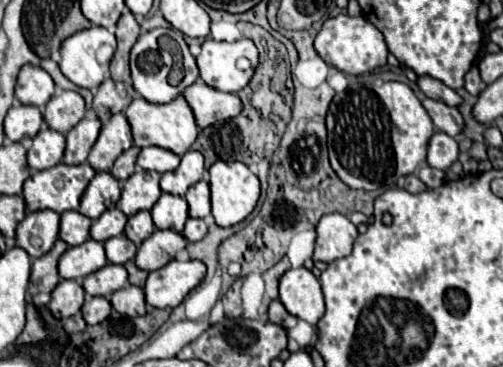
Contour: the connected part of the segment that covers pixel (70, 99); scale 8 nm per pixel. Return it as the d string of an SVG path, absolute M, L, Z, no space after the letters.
M64 90L64 92L56 92L50 98L42 116L52 130L66 134L84 118L84 110L86 110L84 98L78 92Z

